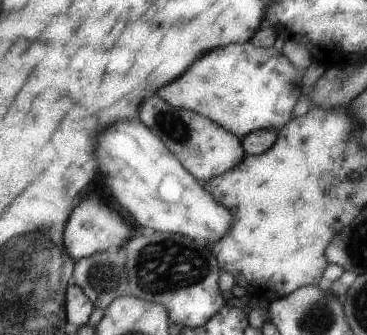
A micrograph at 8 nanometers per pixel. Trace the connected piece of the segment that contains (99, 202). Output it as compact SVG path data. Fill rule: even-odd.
M94 192L76 208L65 232L65 241L71 255L80 260L112 247L125 246L130 230L132 226L126 222L126 218L116 208L106 204L100 192Z

